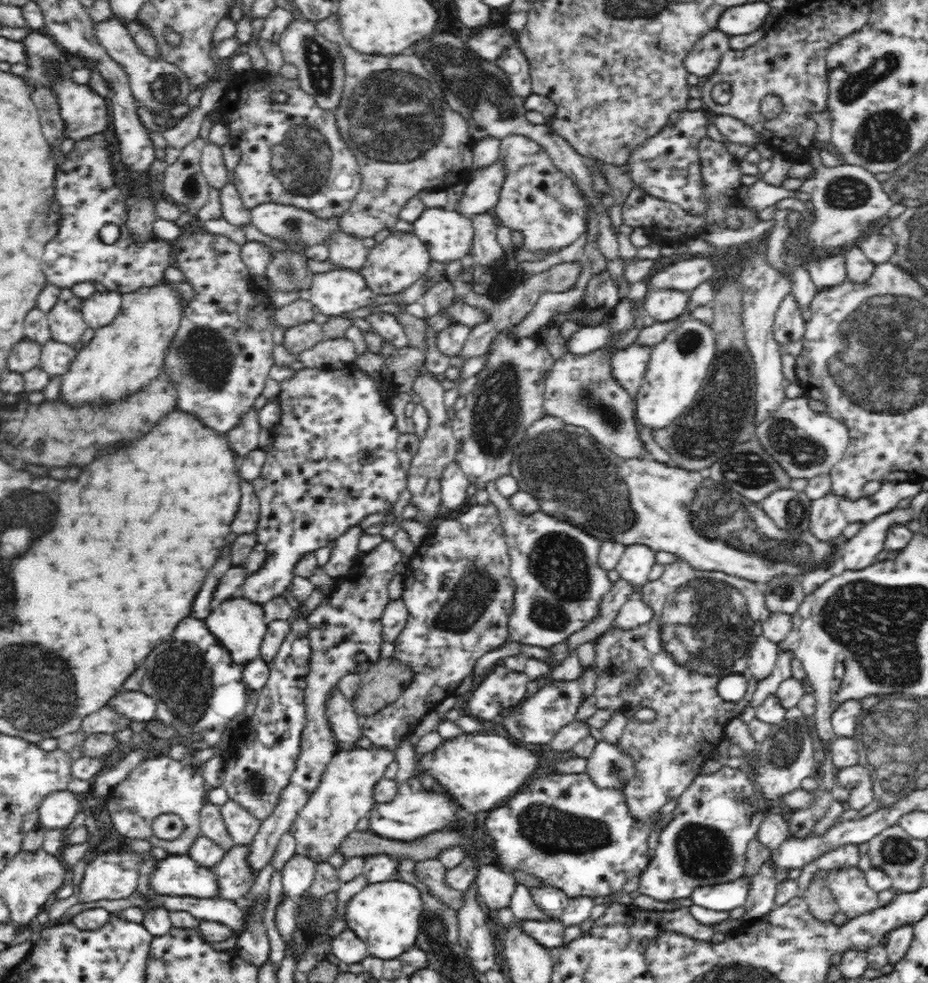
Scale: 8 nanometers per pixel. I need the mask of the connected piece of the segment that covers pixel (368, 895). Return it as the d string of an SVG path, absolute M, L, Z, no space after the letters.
M395 876L389 881L368 883L355 894L347 904L345 922L360 938L362 932L366 934L369 955L390 960L416 946L424 907L421 890L415 884Z

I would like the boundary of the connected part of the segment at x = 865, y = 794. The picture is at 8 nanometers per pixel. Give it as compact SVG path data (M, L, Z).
M856 763L842 766L835 771L838 784L851 790L847 801L852 810L860 810L874 802L871 774L866 766Z

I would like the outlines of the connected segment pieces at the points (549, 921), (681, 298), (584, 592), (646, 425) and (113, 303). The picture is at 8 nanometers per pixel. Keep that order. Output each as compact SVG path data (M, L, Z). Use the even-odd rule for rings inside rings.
M543 917L525 919L524 930L549 950L566 944L565 930L567 925L561 917Z
M647 279L646 296L643 300L646 314L654 320L670 320L676 318L688 300L688 292L675 288L662 288L657 284L651 284Z
M494 479L487 481L484 488L489 501L496 504L503 517L511 558L510 573L516 582L514 610L507 623L509 641L546 649L566 642L600 616L604 598L614 588L608 570L600 566L602 540L544 510L520 513L510 506L508 497L499 492Z
M690 318L653 345L642 384L634 395L634 418L640 429L659 431L671 425L699 400L702 382L715 358L715 338L710 326Z
M94 291L88 298L82 298L81 314L88 327L100 328L112 322L121 304L121 293Z

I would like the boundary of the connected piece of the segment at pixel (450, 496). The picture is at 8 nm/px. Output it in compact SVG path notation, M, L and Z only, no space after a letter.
M450 460L441 473L443 505L450 509L456 509L465 505L470 480L460 468L457 460Z

